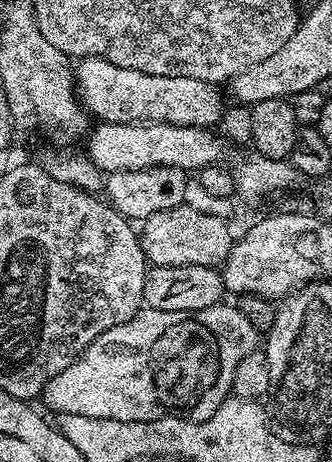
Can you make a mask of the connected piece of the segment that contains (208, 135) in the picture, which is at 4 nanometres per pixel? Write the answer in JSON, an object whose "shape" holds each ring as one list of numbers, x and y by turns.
{"shape":[[98,122,95,125,94,129,93,127,89,129,90,141,87,142,84,152,104,174,120,170,140,170,152,166,172,166,181,168,187,174,194,174,199,169,210,167,223,159,221,158,223,137,209,128,172,126,171,124,107,124,105,122]]}

